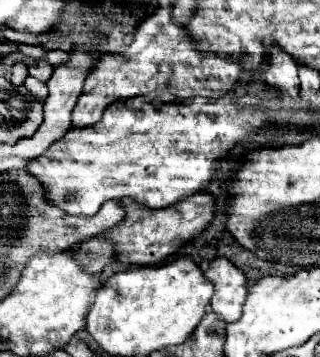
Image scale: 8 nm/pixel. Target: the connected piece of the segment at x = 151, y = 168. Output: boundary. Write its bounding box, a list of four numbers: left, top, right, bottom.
[26,96,268,216]

